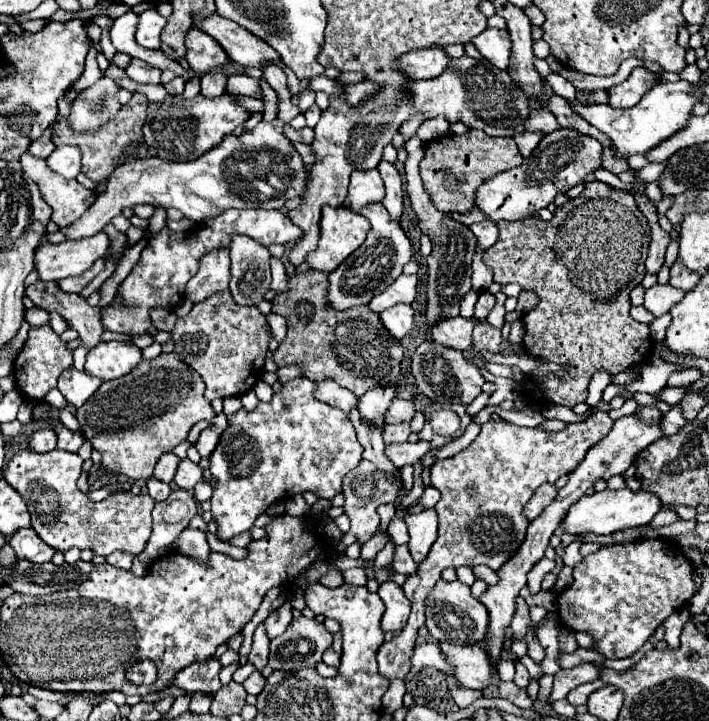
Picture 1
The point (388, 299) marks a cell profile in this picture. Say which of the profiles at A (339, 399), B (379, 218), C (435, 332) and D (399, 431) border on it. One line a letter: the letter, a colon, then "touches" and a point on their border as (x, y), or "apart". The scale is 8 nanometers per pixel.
A: apart
B: touches (385, 289)
C: apart
D: apart

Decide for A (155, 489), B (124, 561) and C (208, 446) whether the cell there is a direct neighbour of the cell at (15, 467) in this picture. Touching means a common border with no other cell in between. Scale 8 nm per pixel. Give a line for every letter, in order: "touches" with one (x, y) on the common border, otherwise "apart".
A: touches (151, 496)
B: touches (121, 551)
C: apart

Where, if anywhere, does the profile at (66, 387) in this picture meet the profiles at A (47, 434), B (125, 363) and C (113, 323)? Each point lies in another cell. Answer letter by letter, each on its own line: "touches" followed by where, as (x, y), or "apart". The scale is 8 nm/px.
A: apart
B: touches (93, 376)
C: apart

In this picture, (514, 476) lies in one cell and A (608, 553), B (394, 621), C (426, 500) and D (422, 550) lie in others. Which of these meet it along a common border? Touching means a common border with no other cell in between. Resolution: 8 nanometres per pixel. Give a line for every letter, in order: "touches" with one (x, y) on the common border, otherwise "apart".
A: apart
B: touches (410, 609)
C: touches (439, 494)
D: touches (436, 535)

